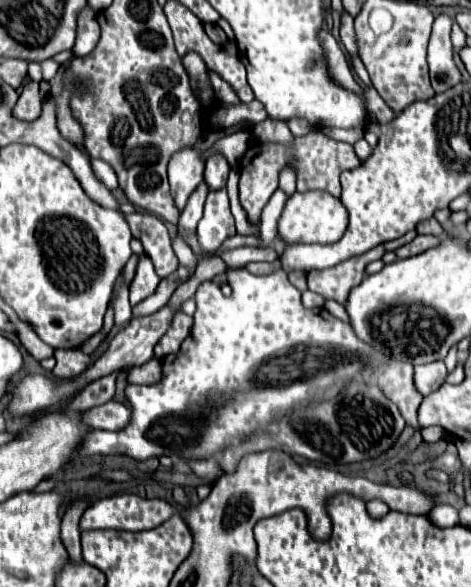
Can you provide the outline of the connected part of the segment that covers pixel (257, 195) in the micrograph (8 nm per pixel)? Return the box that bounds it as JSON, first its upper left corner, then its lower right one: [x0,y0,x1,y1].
[240,131,360,225]

